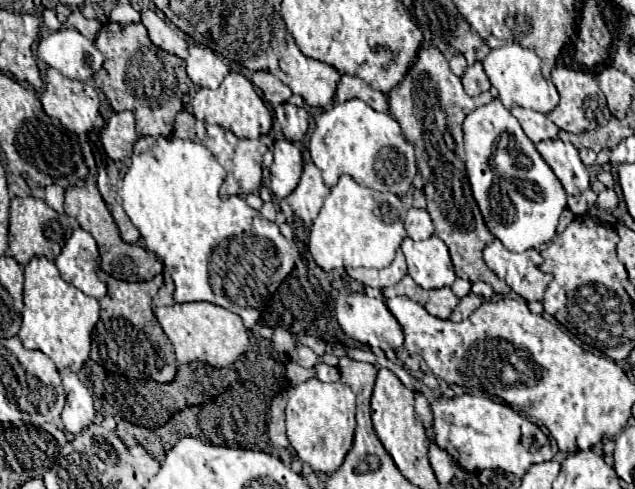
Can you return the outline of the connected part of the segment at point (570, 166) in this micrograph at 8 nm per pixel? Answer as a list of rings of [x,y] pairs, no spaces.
[[[560,139],[540,141],[536,145],[542,159],[550,165],[568,195],[580,195],[588,189],[588,169],[578,157],[578,149]]]

